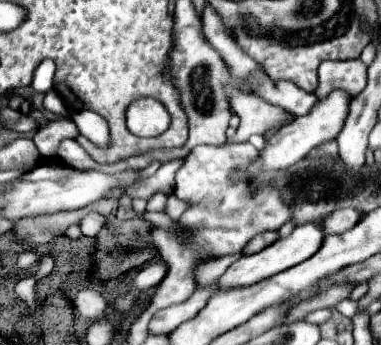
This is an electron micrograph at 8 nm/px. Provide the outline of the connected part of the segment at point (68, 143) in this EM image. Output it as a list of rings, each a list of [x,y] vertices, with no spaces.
[[[64,139],[60,143],[60,159],[68,165],[68,167],[74,167],[74,169],[98,169],[98,163],[76,143],[76,139]]]

